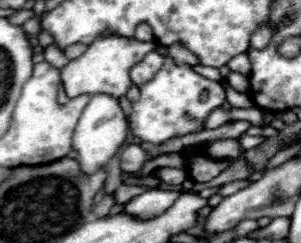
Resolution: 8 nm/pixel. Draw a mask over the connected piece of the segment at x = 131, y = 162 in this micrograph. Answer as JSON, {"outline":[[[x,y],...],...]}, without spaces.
{"outline":[[[128,144],[122,154],[120,154],[120,166],[122,166],[122,172],[128,174],[136,173],[136,170],[146,162],[144,158],[144,152],[138,144]]]}

